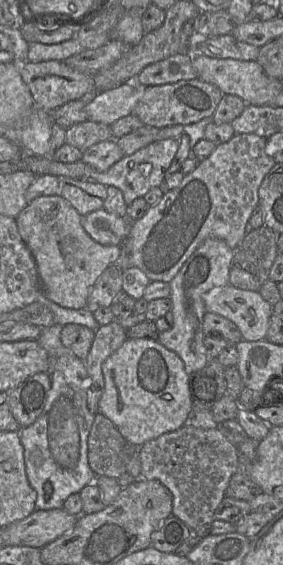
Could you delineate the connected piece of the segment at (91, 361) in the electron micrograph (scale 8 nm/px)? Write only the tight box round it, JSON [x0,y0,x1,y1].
[84,320,127,413]

